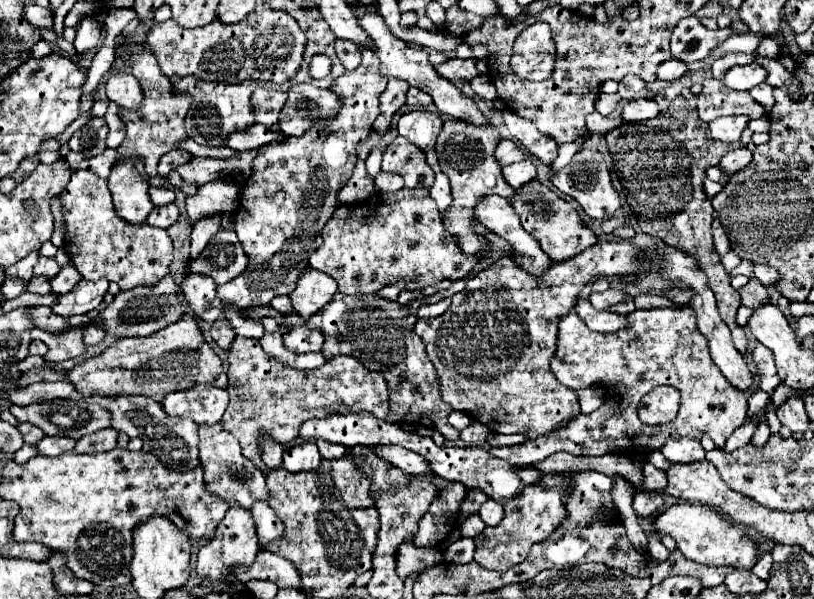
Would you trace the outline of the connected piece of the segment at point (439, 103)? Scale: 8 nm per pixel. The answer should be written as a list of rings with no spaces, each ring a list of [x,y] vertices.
[[[350,1],[350,7],[352,7],[352,11],[354,11],[358,23],[362,25],[362,29],[364,29],[364,31],[374,39],[374,43],[376,43],[376,55],[378,55],[378,59],[380,59],[380,71],[382,71],[382,75],[408,81],[412,87],[418,87],[420,91],[428,93],[442,115],[450,115],[450,117],[454,117],[454,119],[464,119],[466,123],[472,123],[472,125],[482,125],[482,127],[488,125],[488,119],[482,115],[482,111],[476,107],[476,103],[474,103],[470,97],[466,97],[456,85],[452,85],[450,81],[442,79],[442,77],[434,71],[434,67],[432,67],[430,61],[428,61],[428,49],[410,49],[404,41],[400,41],[398,37],[394,37],[394,35],[390,33],[390,29],[386,27],[386,23],[384,23],[384,19],[382,19],[380,13],[376,13],[376,11],[370,11],[370,13],[368,13],[368,11],[364,11],[362,7],[354,5],[354,1]]]

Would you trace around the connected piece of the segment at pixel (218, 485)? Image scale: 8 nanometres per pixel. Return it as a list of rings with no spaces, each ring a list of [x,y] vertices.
[[[218,425],[212,427],[200,427],[200,463],[204,467],[204,479],[208,481],[208,491],[214,495],[220,495],[222,499],[228,499],[230,507],[240,505],[250,509],[254,501],[268,501],[268,487],[264,473],[256,469],[256,465],[244,457],[236,457],[232,461],[232,435],[224,429],[218,429]]]

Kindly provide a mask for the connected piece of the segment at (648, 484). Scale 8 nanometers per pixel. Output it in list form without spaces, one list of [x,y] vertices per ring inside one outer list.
[[[644,463],[644,487],[650,491],[664,491],[666,487],[664,471],[656,469],[652,463]]]

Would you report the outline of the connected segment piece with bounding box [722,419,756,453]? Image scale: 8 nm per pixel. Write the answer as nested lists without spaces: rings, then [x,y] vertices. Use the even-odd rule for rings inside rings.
[[[746,419],[746,423],[744,423],[742,427],[738,427],[738,429],[728,437],[728,441],[726,441],[726,445],[724,445],[722,449],[730,453],[730,451],[734,451],[734,449],[738,449],[738,447],[748,445],[750,439],[752,439],[752,435],[754,435],[754,431],[756,431],[754,419]]]

